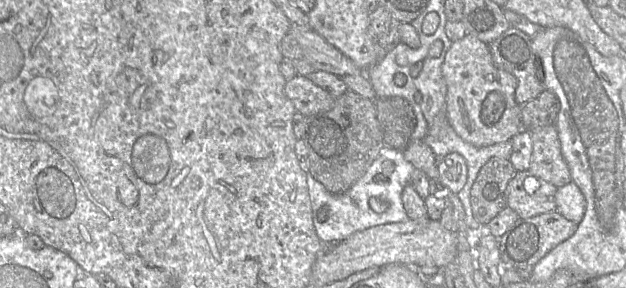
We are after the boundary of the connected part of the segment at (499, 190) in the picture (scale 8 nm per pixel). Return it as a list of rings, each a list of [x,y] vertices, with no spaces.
[[[500,157],[490,158],[480,168],[470,190],[472,214],[480,226],[507,207],[506,190],[515,173],[510,160]]]

